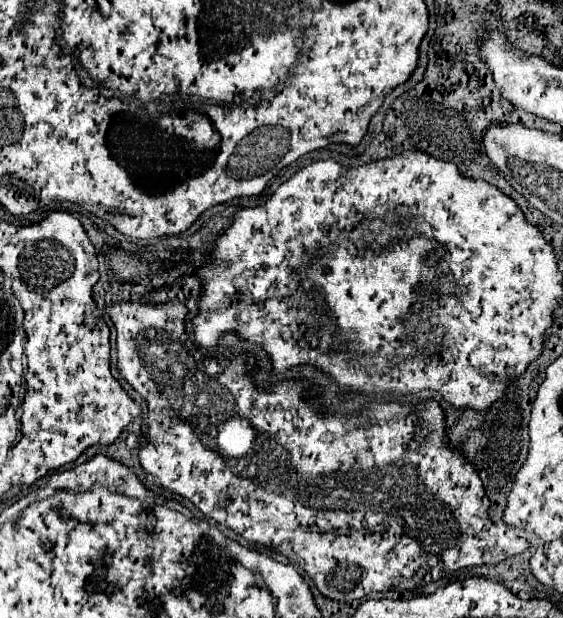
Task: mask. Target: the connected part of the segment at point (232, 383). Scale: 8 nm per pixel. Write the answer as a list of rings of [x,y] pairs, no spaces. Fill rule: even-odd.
[[[123,302],[113,304],[109,308],[109,316],[117,330],[117,366],[121,376],[145,398],[149,406],[147,416],[147,432],[143,434],[143,444],[139,450],[139,460],[145,472],[155,476],[161,486],[165,486],[171,492],[177,492],[191,500],[205,516],[213,518],[219,524],[229,526],[237,534],[241,534],[249,542],[259,542],[263,546],[275,548],[279,554],[287,556],[291,562],[299,564],[305,574],[309,574],[313,580],[317,580],[317,588],[323,596],[337,600],[337,602],[353,602],[361,596],[369,596],[371,592],[383,592],[393,590],[401,582],[409,582],[417,578],[417,584],[429,584],[439,580],[451,570],[467,568],[467,566],[481,566],[481,564],[499,564],[515,554],[521,554],[529,548],[529,542],[525,538],[513,538],[499,530],[487,516],[489,500],[483,490],[483,482],[479,480],[477,472],[469,462],[465,462],[457,452],[447,448],[443,430],[445,430],[445,418],[441,416],[441,408],[437,402],[427,400],[419,406],[401,406],[395,402],[387,404],[373,404],[369,410],[365,410],[357,418],[345,418],[339,414],[323,416],[317,412],[319,404],[313,400],[303,400],[301,386],[303,382],[279,382],[277,386],[263,390],[253,386],[251,378],[247,376],[247,368],[243,364],[243,358],[235,360],[217,360],[216,357],[205,356],[185,334],[185,314],[187,308],[179,302],[167,302],[167,304],[135,304],[135,302]],[[279,484],[289,484],[291,488],[287,492],[279,492]]]

